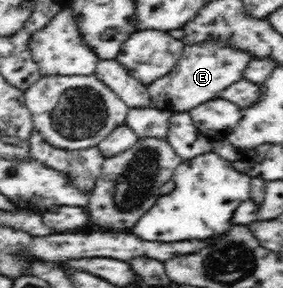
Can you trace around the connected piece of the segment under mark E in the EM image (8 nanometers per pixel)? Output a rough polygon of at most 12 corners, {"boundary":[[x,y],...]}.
{"boundary":[[186,45],[148,86],[152,108],[188,112],[243,79],[250,53]]}

